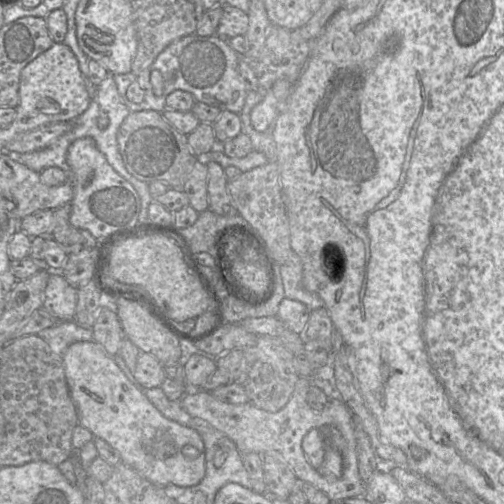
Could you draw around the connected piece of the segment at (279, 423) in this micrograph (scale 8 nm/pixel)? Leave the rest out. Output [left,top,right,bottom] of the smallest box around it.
[180,378,367,501]

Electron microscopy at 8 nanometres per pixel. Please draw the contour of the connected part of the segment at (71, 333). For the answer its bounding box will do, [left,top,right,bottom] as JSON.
[37,321,93,355]

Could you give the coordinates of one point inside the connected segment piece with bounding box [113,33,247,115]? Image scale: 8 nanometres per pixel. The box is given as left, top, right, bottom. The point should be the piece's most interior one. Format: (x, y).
(207, 67)

